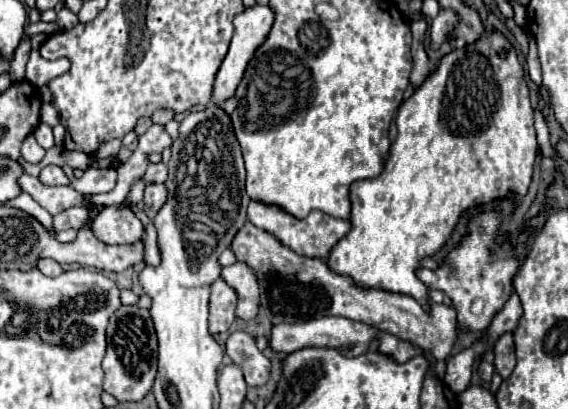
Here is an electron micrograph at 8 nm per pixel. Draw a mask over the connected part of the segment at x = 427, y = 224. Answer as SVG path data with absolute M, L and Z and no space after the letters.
M484 29L472 45L464 45L462 49L444 55L438 61L438 67L428 73L422 85L416 87L412 97L400 105L396 127L398 137L390 145L390 157L384 171L374 179L356 181L350 187L352 227L350 233L332 249L328 267L336 273L352 275L352 279L362 287L406 293L428 309L428 289L414 273L420 259L424 255L434 255L446 243L462 211L510 193L522 197L532 179L538 151L534 111L524 81L524 69L514 45L498 29Z

